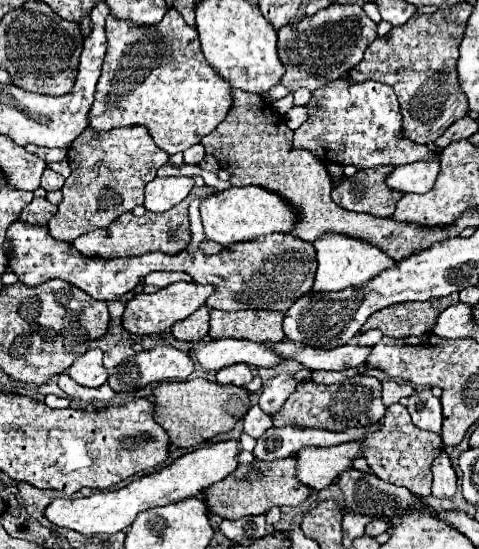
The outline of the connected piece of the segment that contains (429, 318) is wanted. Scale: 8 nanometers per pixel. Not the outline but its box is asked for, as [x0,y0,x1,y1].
[363,294,459,338]

